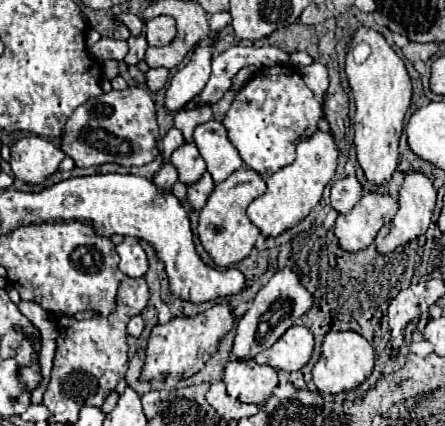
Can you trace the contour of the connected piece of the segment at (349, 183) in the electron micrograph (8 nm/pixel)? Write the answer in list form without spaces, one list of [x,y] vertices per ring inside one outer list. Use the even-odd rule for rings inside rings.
[[[349,175],[349,177],[343,177],[333,183],[331,205],[339,213],[349,213],[353,209],[353,205],[361,199],[361,195],[363,195],[363,187],[361,187],[357,175]]]

